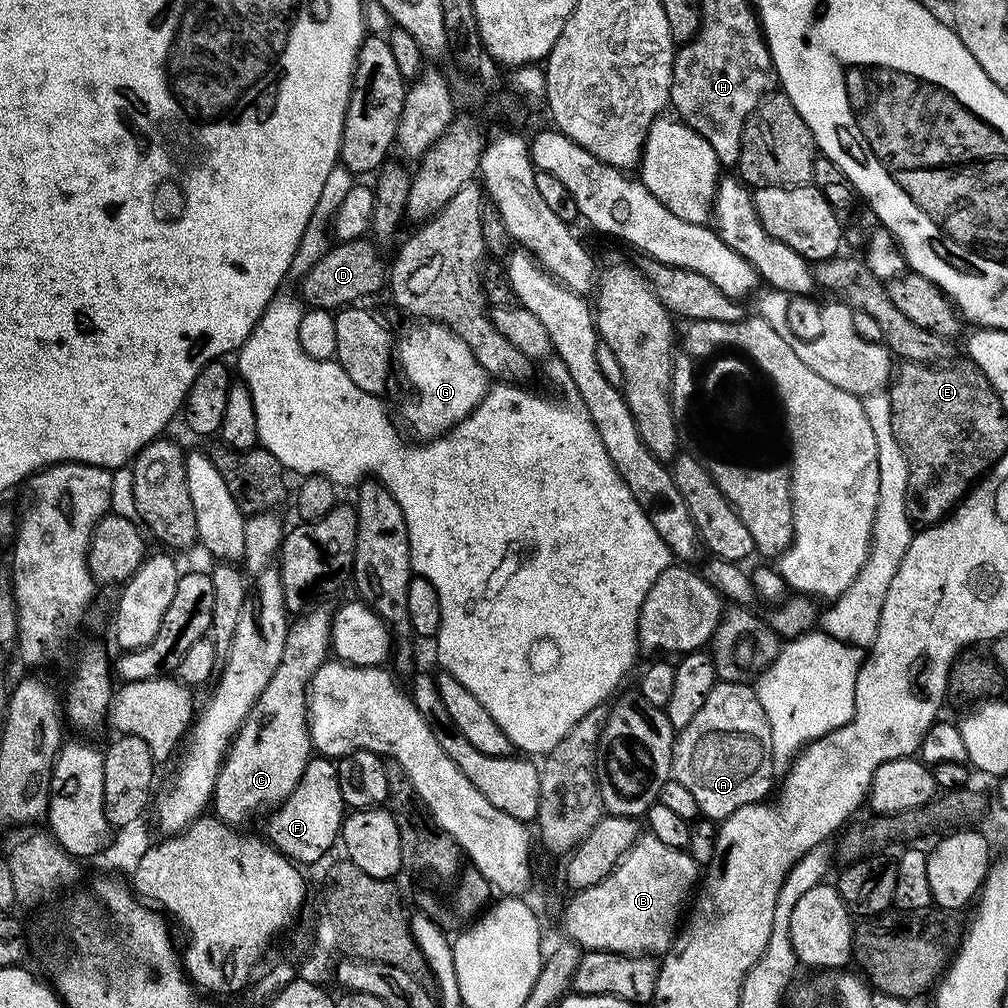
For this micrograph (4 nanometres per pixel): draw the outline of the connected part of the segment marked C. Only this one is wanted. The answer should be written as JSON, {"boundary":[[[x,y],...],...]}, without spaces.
{"boundary":[[[320,606],[309,607],[291,621],[286,646],[282,650],[282,662],[278,662],[278,670],[274,670],[274,678],[270,678],[266,690],[262,690],[258,702],[247,709],[245,716],[248,717],[245,718],[244,725],[241,728],[239,726],[231,742],[231,754],[225,756],[217,774],[214,806],[216,804],[217,814],[228,824],[240,824],[243,820],[250,819],[259,808],[279,808],[286,798],[290,798],[294,786],[298,786],[309,757],[313,755],[314,745],[308,722],[308,694],[314,674],[329,659],[334,617],[331,611],[316,607]]]}

